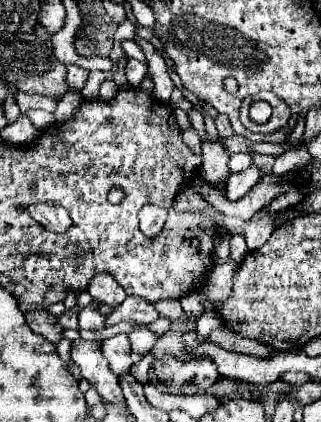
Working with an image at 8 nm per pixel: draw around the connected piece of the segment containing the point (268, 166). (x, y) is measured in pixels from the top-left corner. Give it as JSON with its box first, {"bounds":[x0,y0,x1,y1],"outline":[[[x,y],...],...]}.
{"bounds":[251,153,275,175],"outline":[[[251,153],[251,157],[253,159],[253,162],[257,164],[258,166],[262,166],[263,172],[265,172],[265,175],[272,174],[272,167],[275,162],[275,158],[268,155],[262,155],[262,154],[256,154]]]}

